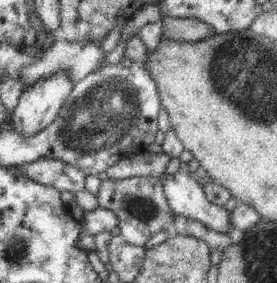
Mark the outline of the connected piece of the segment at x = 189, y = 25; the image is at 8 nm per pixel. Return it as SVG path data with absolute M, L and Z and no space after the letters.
M166 17L162 37L167 41L198 42L214 36L206 23L195 18Z

